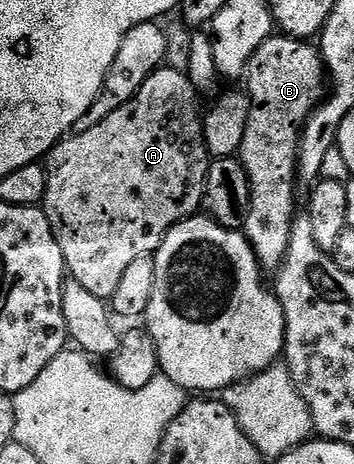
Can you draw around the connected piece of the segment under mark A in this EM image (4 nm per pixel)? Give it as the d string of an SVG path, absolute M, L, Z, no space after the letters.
M161 66L151 74L151 77L137 90L137 94L125 106L113 110L105 122L97 122L90 130L68 134L47 153L45 167L47 169L47 185L45 186L45 198L42 202L43 213L49 218L49 226L53 230L53 238L57 238L57 246L61 246L63 261L67 267L67 276L72 280L81 282L89 294L97 298L110 301L111 295L121 283L121 273L130 266L136 258L154 256L161 242L167 237L167 232L181 221L196 215L203 208L203 195L205 194L205 182L209 174L209 166L213 157L207 152L205 134L203 133L204 113L199 113L200 89L193 86L193 82L187 77L186 72L178 72L172 68Z

